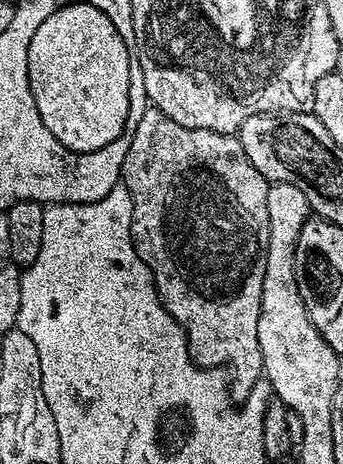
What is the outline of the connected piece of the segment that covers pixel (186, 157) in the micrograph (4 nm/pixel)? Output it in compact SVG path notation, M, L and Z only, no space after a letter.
M149 107L145 109L142 119L138 119L138 127L132 133L130 151L126 151L122 170L122 184L132 199L132 247L140 256L140 264L147 267L150 280L155 283L164 308L178 322L185 336L188 337L188 354L201 369L223 367L230 378L230 396L233 402L247 401L250 391L255 387L256 382L261 380L264 372L262 347L259 346L258 341L258 319L262 307L267 245L270 243L270 211L266 207L266 195L270 182L262 176L258 167L254 167L254 163L250 163L246 151L242 151L239 136L182 127L182 123L174 123L174 119L162 115L162 111Z

